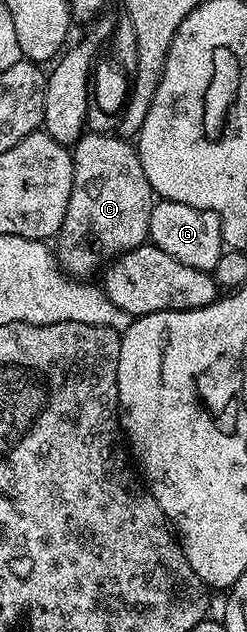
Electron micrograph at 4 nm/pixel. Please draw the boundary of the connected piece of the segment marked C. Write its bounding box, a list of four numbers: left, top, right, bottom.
[55,131,155,278]

